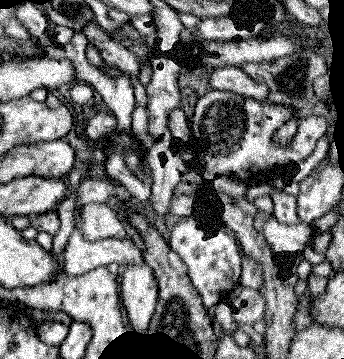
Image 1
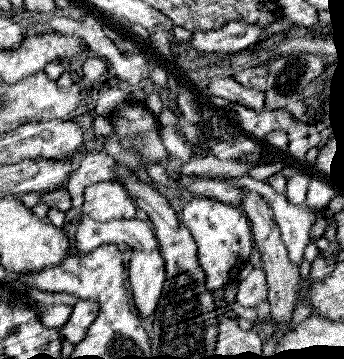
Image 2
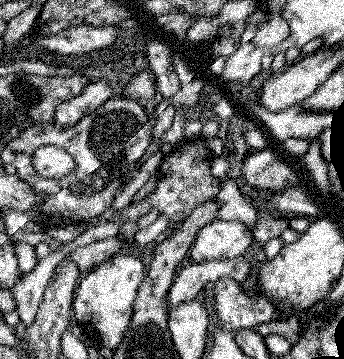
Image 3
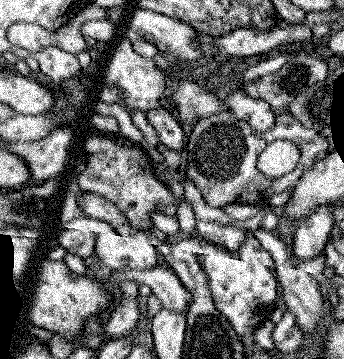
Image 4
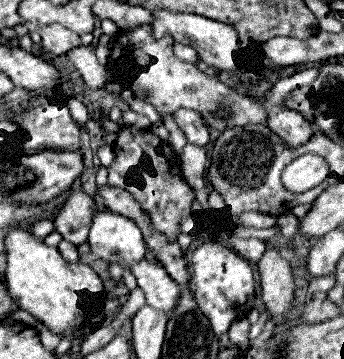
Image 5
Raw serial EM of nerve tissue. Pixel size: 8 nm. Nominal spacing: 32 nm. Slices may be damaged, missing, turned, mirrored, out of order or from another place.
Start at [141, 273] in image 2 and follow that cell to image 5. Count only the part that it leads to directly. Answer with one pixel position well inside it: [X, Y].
[149, 324]

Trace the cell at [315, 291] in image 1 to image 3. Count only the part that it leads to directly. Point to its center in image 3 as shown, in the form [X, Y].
[0, 333]

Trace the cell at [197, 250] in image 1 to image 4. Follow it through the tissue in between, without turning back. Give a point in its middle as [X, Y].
[242, 284]

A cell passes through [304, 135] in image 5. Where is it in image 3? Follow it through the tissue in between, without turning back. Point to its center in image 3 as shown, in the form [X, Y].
[68, 113]

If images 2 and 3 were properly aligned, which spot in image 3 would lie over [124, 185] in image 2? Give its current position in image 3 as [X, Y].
[199, 228]

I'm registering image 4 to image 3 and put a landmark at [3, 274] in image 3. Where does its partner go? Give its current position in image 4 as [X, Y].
[311, 240]

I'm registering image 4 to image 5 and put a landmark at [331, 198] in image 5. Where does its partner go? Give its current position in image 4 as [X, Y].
[306, 183]

